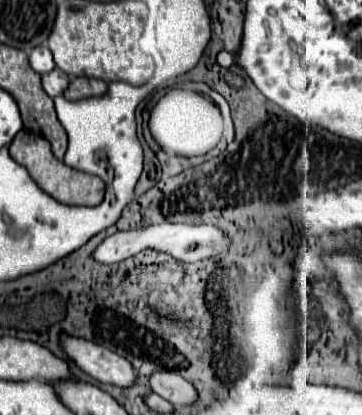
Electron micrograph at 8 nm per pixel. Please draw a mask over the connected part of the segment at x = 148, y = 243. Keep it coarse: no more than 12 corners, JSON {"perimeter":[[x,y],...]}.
{"perimeter":[[155,224],[105,238],[95,260],[115,264],[153,248],[177,260],[227,252],[209,224]]}

